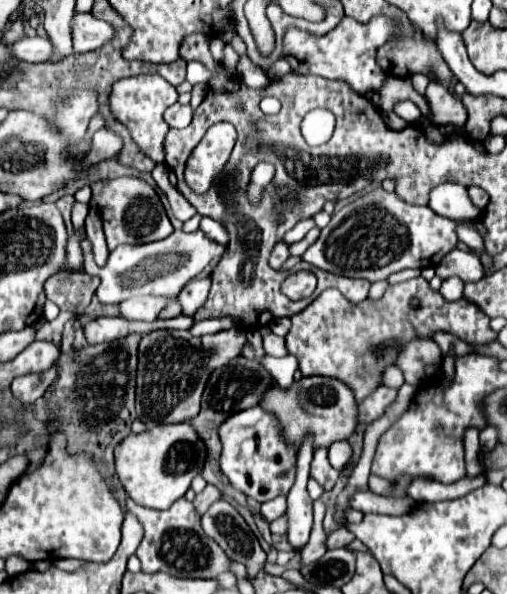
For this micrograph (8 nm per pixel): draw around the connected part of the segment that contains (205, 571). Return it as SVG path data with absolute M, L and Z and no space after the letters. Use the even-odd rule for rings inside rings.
M126 498L126 508L144 526L144 540L136 550L136 556L142 562L142 572L166 572L182 578L216 578L222 572L230 572L232 560L224 556L224 550L212 538L208 538L208 534L204 534L200 514L196 514L196 508L186 498L176 500L168 510L144 508Z

